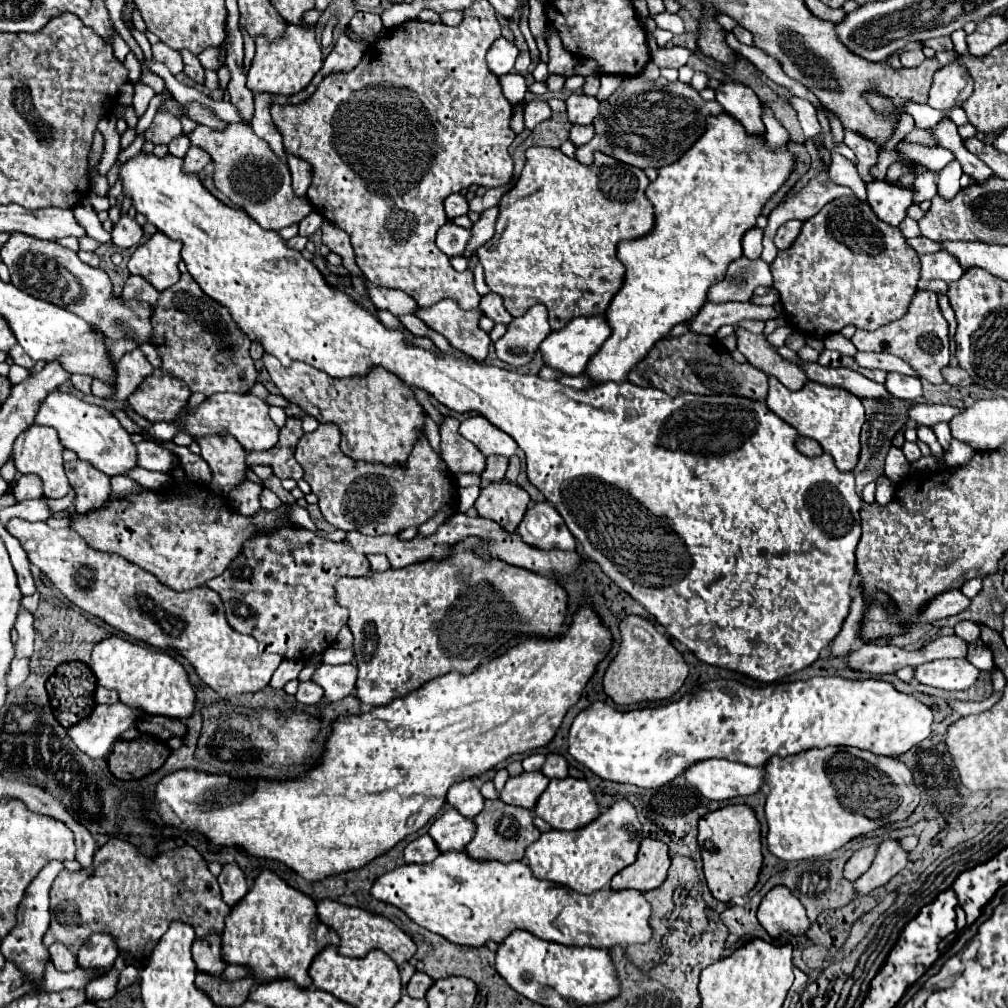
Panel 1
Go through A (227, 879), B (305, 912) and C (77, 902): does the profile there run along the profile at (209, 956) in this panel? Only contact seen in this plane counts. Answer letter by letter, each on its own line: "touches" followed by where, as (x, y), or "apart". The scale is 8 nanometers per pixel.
A: apart
B: touches (220, 950)
C: touches (208, 935)

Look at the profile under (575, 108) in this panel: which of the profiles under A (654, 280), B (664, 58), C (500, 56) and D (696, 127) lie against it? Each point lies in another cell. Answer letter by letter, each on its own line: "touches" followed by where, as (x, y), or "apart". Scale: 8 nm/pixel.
A: apart
B: apart
C: apart
D: touches (598, 114)

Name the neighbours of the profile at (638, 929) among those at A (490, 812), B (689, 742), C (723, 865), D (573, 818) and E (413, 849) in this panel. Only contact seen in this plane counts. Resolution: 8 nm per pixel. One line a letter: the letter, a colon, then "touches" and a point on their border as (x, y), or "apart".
A: touches (491, 860)
B: apart
C: apart
D: apart
E: touches (423, 863)

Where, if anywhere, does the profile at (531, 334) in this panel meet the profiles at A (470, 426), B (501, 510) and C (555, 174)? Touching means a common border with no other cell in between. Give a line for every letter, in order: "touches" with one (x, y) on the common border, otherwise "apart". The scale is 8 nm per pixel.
A: apart
B: apart
C: touches (545, 308)

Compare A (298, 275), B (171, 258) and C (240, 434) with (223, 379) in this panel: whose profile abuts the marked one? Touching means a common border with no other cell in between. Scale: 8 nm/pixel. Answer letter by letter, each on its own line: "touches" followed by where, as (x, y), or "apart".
A: touches (219, 305)
B: touches (173, 284)
C: touches (229, 392)

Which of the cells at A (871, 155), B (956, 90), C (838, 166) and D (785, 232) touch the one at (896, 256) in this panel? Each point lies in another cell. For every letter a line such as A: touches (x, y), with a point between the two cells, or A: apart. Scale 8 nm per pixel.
A: apart
B: apart
C: touches (858, 198)
D: touches (794, 240)

